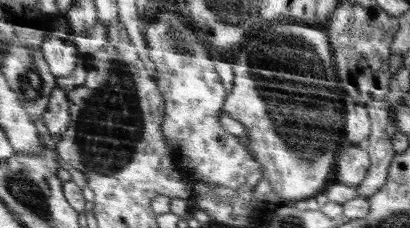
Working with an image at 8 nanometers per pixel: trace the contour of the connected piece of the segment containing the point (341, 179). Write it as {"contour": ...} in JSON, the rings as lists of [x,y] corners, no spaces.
{"contour":[[[349,143],[343,147],[340,159],[337,160],[336,182],[356,187],[367,178],[371,166],[371,156],[367,148]]]}

